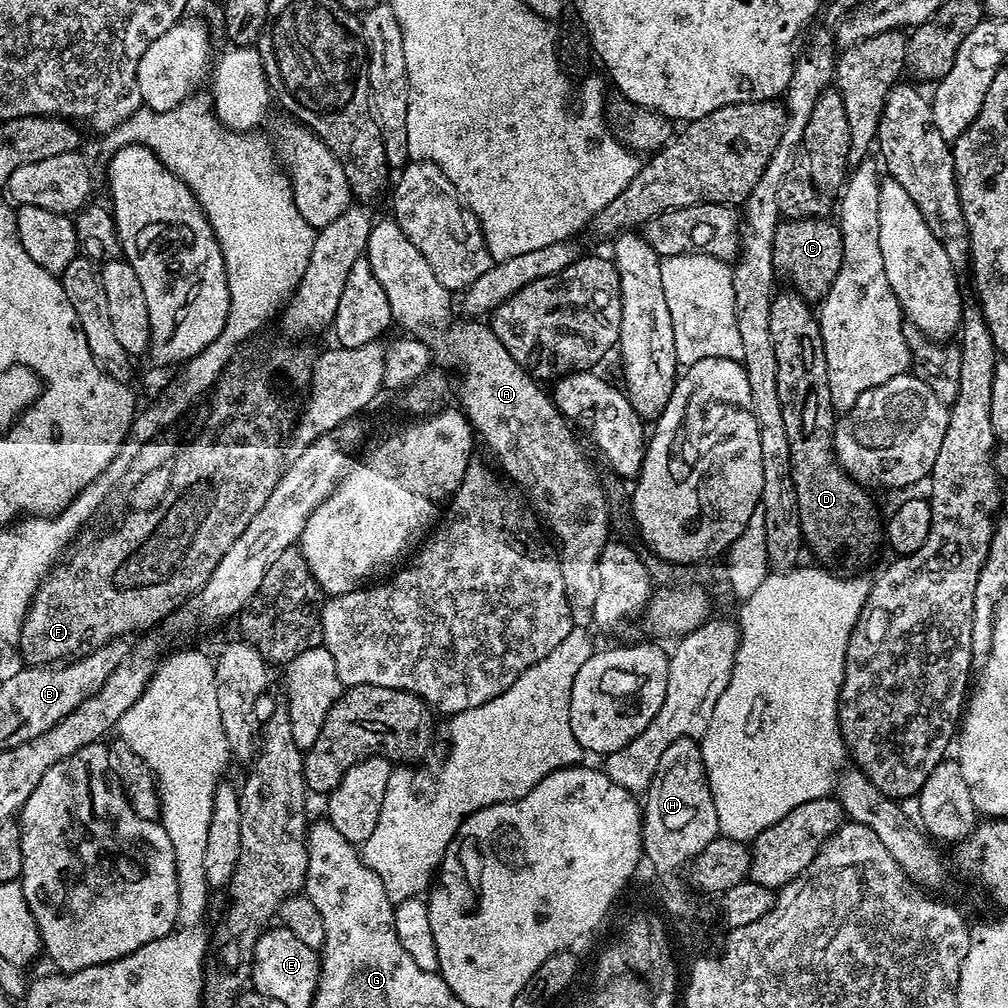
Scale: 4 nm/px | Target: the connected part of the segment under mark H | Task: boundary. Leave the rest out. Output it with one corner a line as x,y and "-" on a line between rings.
683,736
662,750
658,770
642,800
642,815
644,856
653,869
671,869
683,859
691,862
720,835
718,810
714,810
699,739

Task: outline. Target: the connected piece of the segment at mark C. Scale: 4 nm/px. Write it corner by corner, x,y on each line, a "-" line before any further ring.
804,217
801,220
781,219
774,230
772,261
777,273
789,280
791,287
809,302
819,301
838,278
844,257
844,239
835,219

